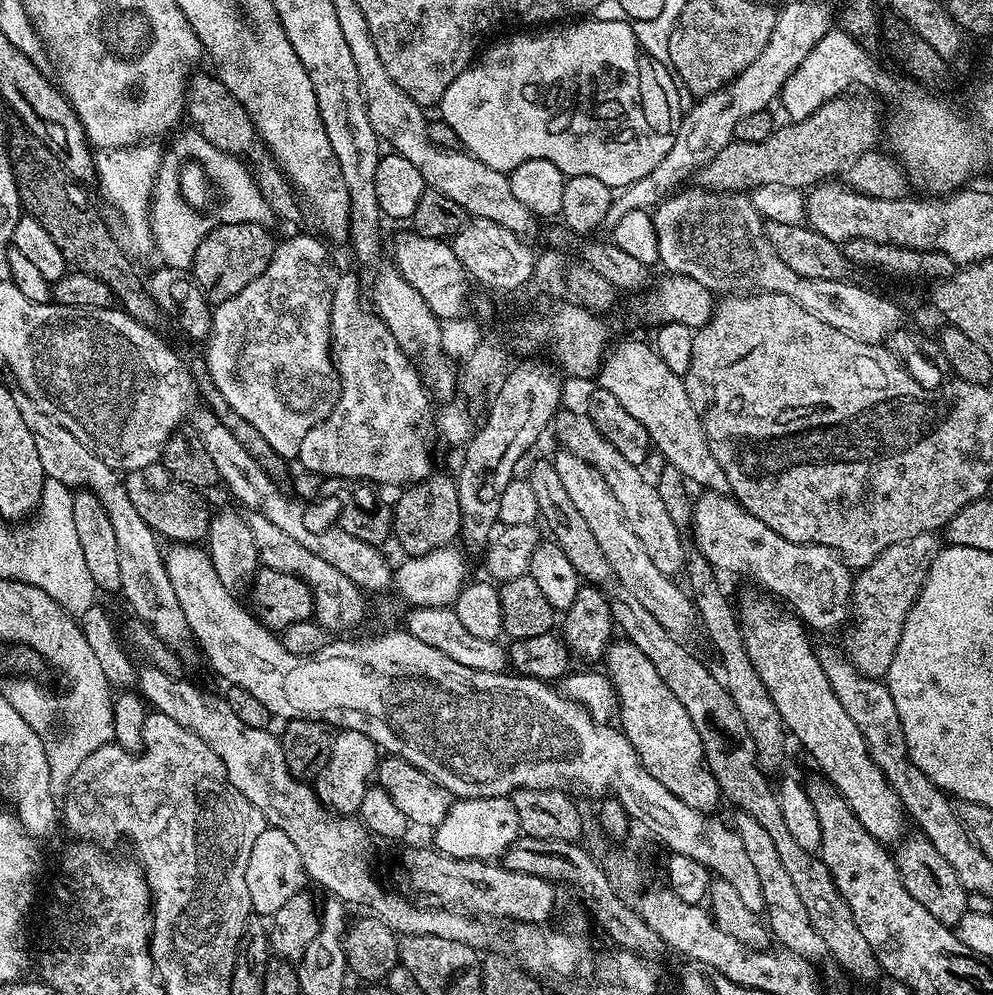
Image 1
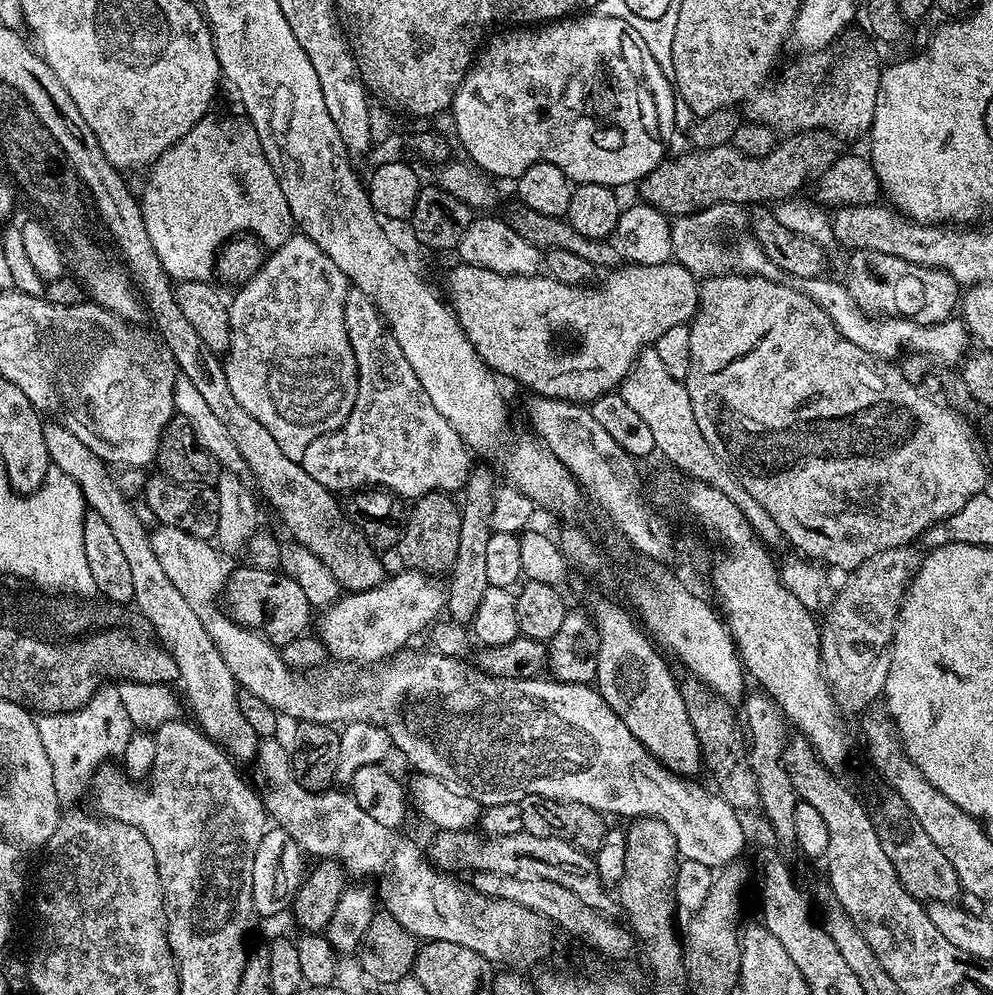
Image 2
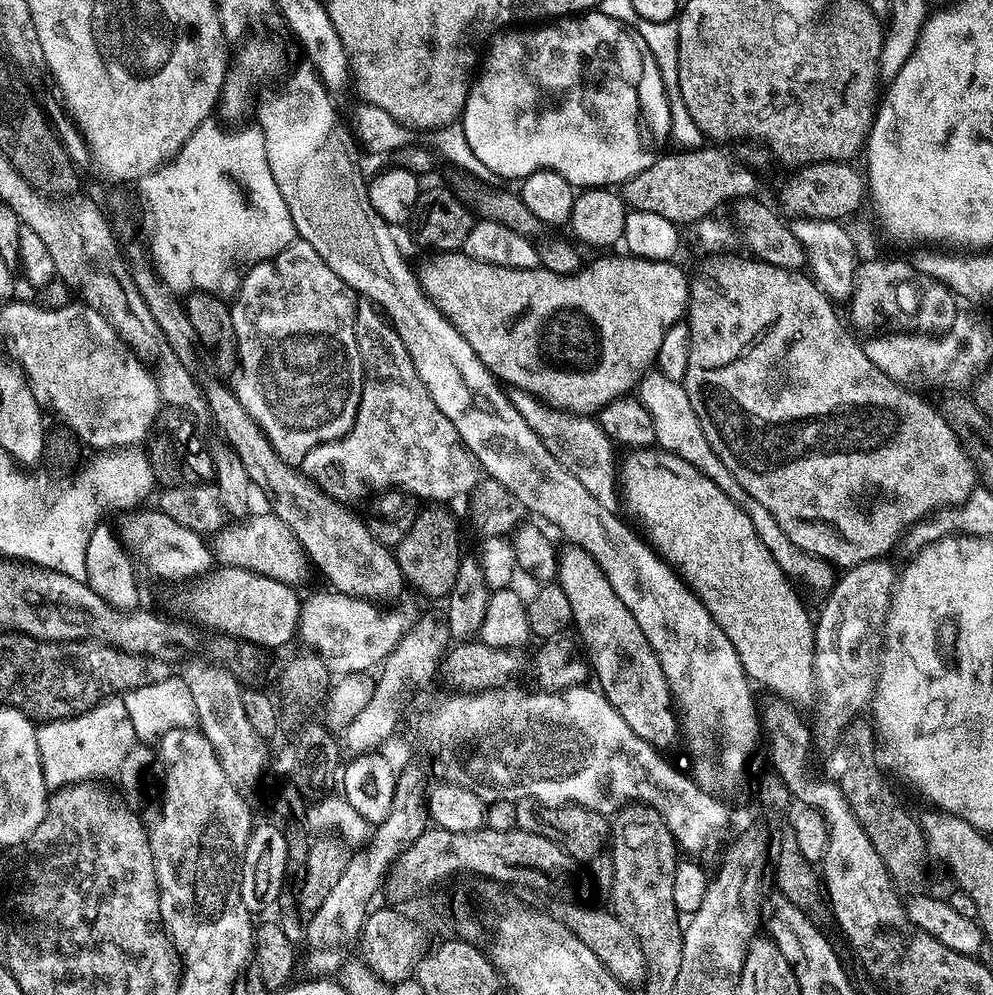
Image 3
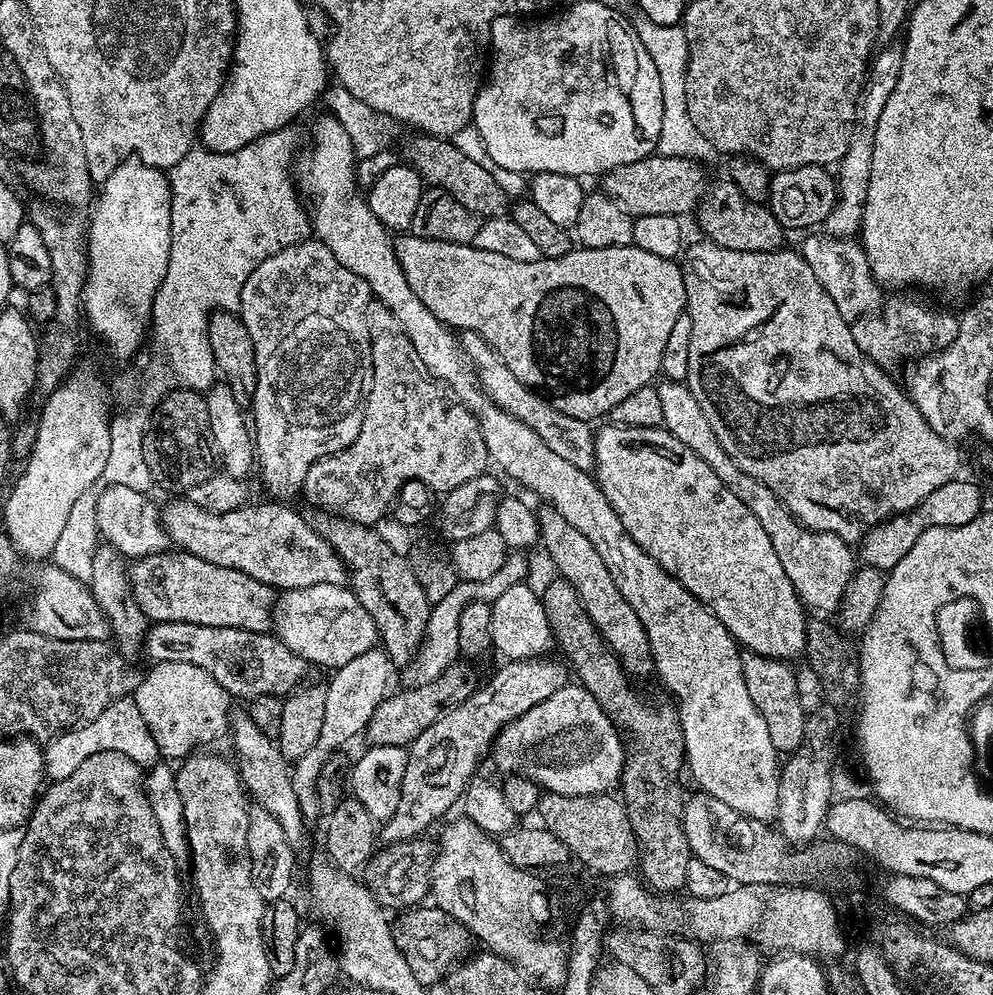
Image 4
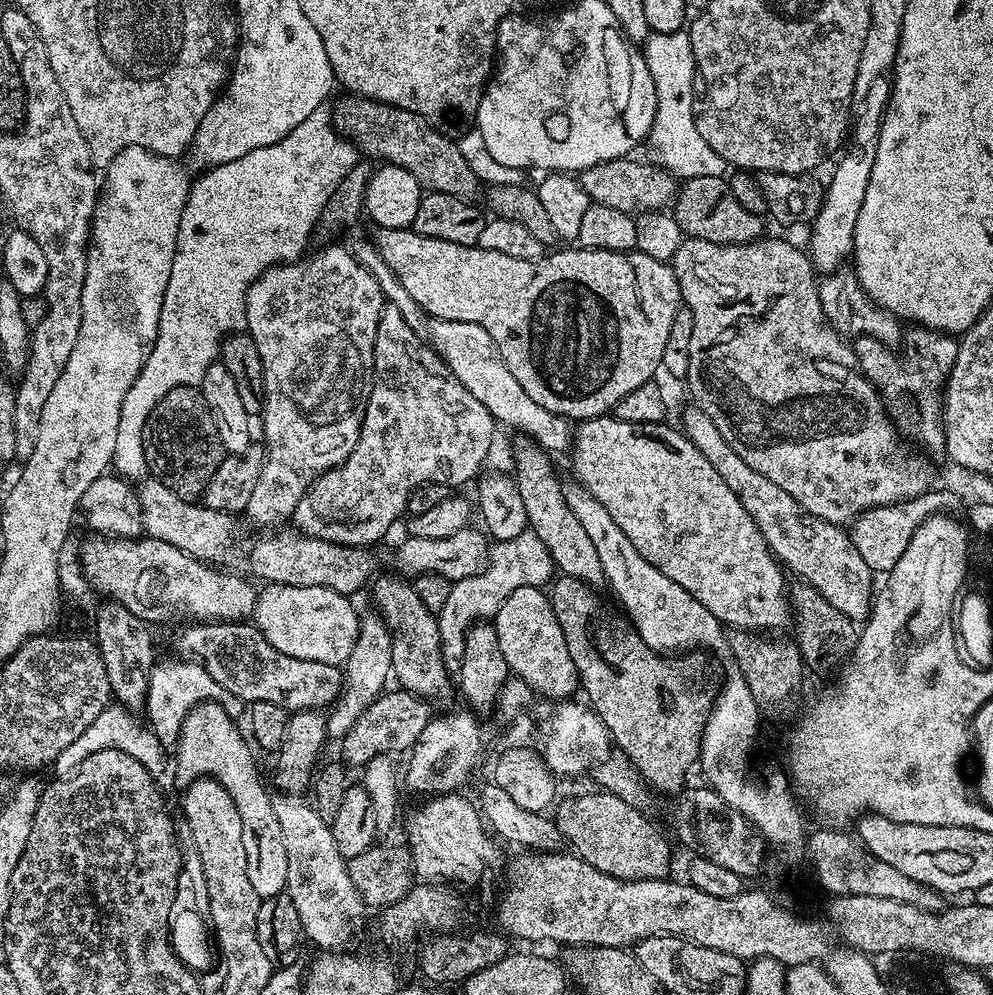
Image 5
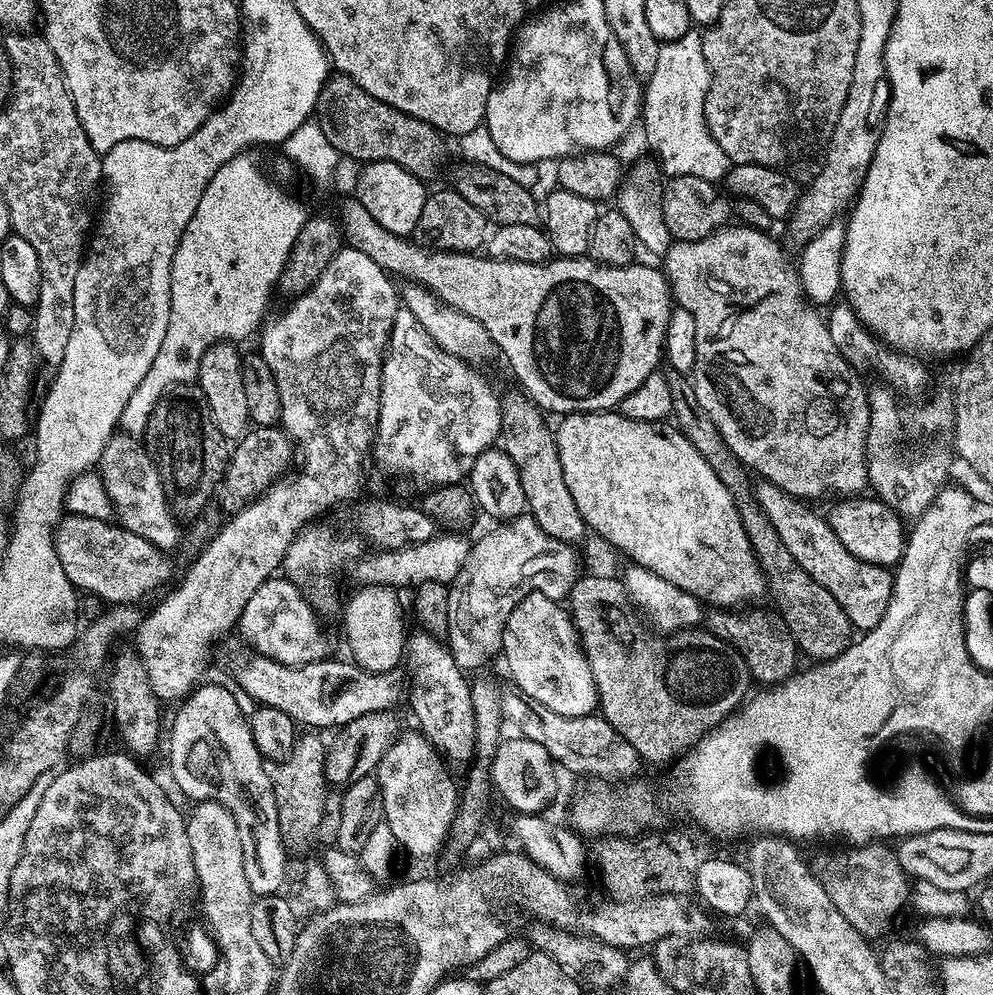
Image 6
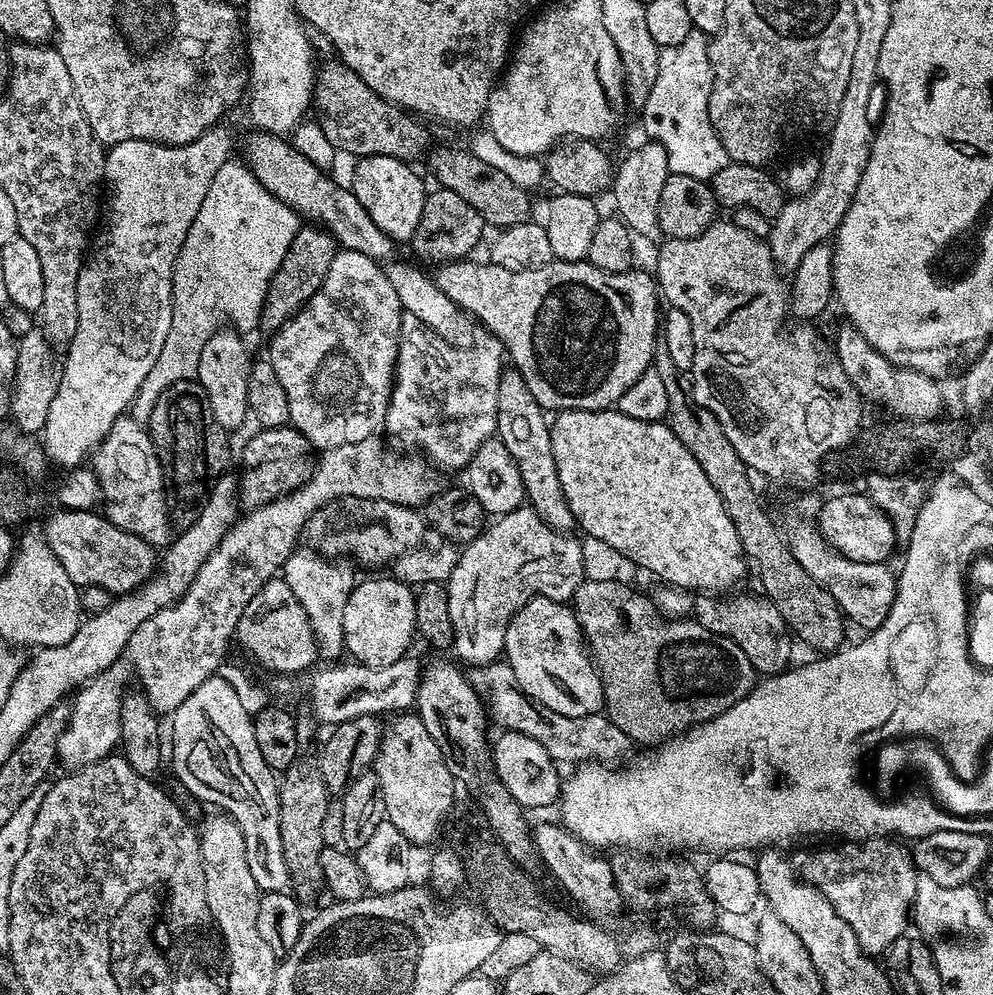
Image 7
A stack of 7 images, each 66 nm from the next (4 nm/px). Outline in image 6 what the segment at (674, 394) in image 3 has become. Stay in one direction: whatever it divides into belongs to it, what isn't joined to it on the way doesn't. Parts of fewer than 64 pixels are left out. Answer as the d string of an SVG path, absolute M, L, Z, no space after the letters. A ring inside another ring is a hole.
M757 479L754 499L757 506L764 512L770 526L778 532L782 546L794 554L794 562L818 582L818 586L826 586L838 606L846 610L846 618L850 618L853 629L861 633L869 632L878 622L890 598L892 597L893 573L887 567L862 562L862 558L854 558L842 542L838 542L838 534L828 524L823 515L811 512L805 501L796 499L786 490L774 486L768 480Z

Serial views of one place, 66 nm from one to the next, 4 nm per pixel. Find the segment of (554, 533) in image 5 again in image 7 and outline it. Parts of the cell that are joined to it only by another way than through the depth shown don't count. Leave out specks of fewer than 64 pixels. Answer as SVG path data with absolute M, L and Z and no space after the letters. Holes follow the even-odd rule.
M504 370L496 391L496 436L510 450L510 456L522 474L524 495L530 507L541 516L552 529L568 530L573 527L572 511L562 494L562 482L558 482L558 466L554 466L552 453L552 429L546 410L530 394L522 374L515 370Z

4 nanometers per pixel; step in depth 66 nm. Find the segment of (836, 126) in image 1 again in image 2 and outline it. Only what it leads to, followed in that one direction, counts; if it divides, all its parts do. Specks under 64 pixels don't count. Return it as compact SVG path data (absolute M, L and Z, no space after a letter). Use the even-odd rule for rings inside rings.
M796 136L793 138L788 138L788 140L783 144L783 142L777 143L775 148L768 156L764 157L750 157L747 154L740 152L738 149L733 146L717 146L717 147L703 147L701 150L693 150L694 152L688 152L685 156L676 156L671 160L671 158L665 159L662 163L660 163L650 174L646 174L643 180L639 181L638 189L640 188L640 196L639 199L643 201L643 203L647 204L650 207L654 207L657 211L664 213L669 218L675 218L677 216L688 216L691 212L700 212L704 208L708 208L711 204L726 204L733 203L739 204L741 206L756 206L761 202L768 202L764 200L772 199L772 202L780 202L785 198L791 197L793 194L799 193L796 192L800 187L803 186L804 183L807 182L808 176L809 180L812 177L815 177L817 173L821 170L828 167L834 160L834 153L832 154L832 148L828 144L816 144L815 140L812 139L814 137L802 137Z

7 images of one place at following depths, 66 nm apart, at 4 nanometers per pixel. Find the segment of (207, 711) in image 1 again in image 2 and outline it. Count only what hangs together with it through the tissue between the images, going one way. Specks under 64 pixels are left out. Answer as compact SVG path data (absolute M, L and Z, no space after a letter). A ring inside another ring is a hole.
M275 737L261 739L252 762L254 778L259 786L257 786L257 789L262 793L265 813L273 823L276 823L287 833L289 839L295 845L298 843L308 853L320 856L316 858L337 860L351 877L358 878L358 870L364 866L362 856L364 856L364 852L370 846L370 838L376 834L377 820L360 808L352 795L347 791L336 793L332 788L313 791L304 787L296 778L291 764L290 752L288 754L287 750L278 741L279 739Z

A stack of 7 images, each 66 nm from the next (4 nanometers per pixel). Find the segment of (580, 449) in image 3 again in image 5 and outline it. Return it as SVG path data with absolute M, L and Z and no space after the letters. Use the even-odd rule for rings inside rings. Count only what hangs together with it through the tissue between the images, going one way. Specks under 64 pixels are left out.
M432 320L429 326L433 351L444 361L445 367L455 379L462 382L486 410L490 410L497 423L518 428L530 435L528 437L539 447L552 454L567 451L571 447L574 432L568 418L539 406L538 402L522 389L518 378L511 373L505 359L502 358L498 344L482 326L453 320Z

